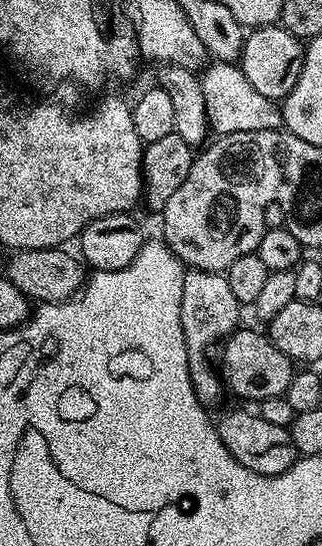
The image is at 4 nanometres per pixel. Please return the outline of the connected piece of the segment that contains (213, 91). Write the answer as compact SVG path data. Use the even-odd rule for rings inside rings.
M210 62L200 72L199 78L203 87L203 101L207 105L209 130L214 136L276 131L282 126L280 106L274 100L263 97L263 93L258 93L237 63Z

